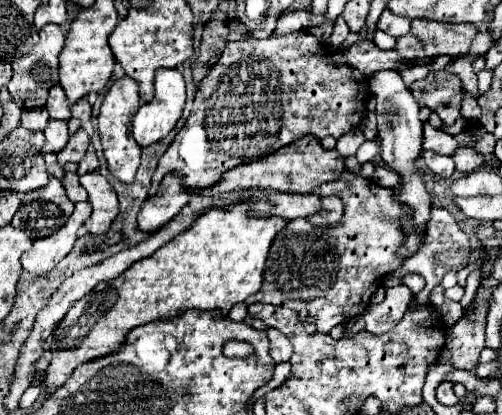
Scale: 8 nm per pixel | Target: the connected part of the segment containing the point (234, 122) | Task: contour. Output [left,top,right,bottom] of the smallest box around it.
[151,30,368,196]

